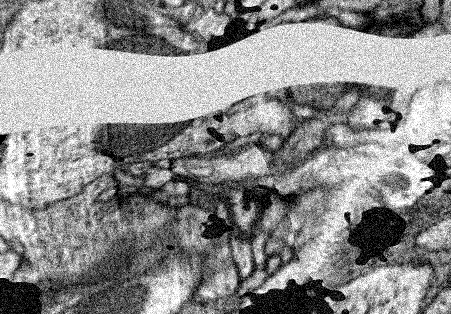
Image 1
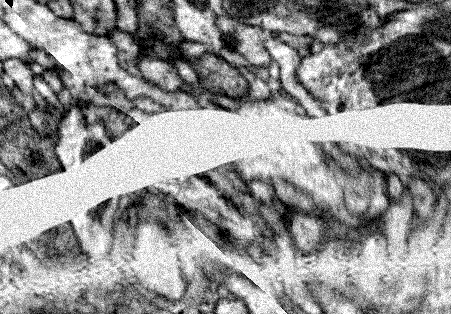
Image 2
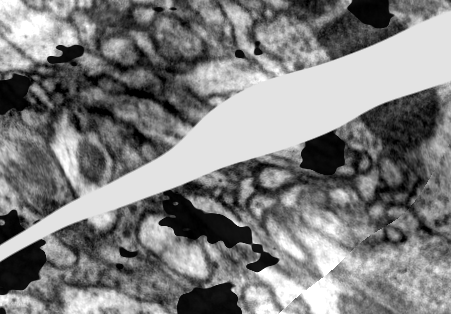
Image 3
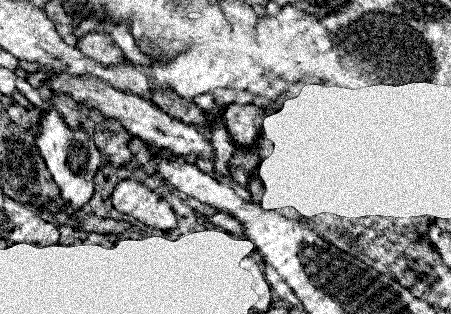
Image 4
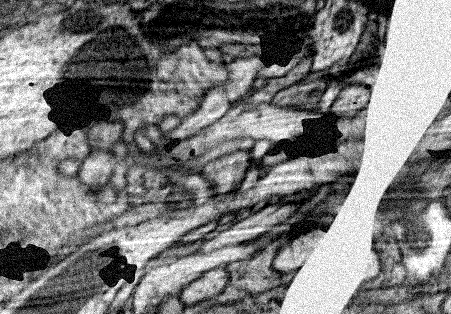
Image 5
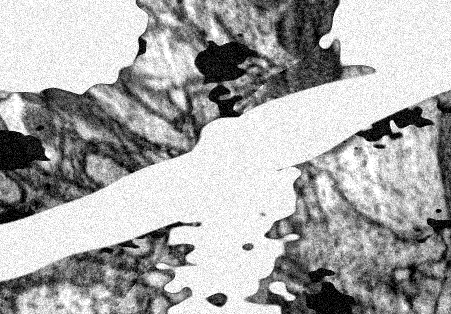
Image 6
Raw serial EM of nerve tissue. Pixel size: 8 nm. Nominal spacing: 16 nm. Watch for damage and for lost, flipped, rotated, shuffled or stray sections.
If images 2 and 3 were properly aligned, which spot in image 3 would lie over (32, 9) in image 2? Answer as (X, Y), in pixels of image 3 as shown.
(6, 0)

